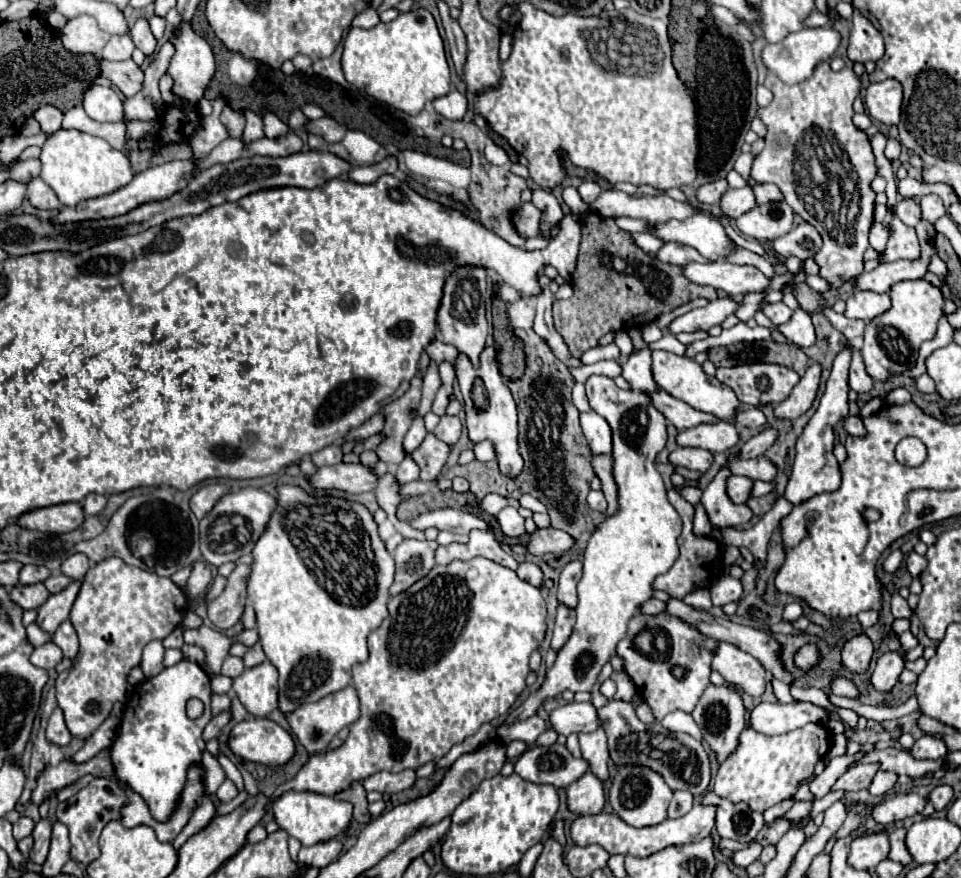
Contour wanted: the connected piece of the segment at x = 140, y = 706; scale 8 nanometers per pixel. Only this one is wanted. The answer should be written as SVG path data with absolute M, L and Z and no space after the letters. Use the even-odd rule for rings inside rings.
M189 660L165 668L155 678L145 680L131 694L117 734L115 744L111 746L111 762L115 778L119 784L127 784L137 792L149 806L157 822L165 822L173 816L179 806L181 792L187 780L187 768L201 764L205 742L201 732L211 720L211 686L205 670ZM189 698L203 700L203 714L195 720L189 720L185 714L185 704Z

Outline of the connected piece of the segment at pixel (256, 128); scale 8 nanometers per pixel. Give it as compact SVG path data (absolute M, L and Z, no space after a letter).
M245 112L245 144L249 144L249 140L259 140L265 136L263 132L263 118L259 118L253 112Z

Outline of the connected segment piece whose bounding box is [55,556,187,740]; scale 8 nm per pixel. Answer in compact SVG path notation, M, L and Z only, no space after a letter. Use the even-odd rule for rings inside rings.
M111 556L95 564L85 578L81 580L81 590L71 608L71 624L79 636L79 654L73 660L73 666L61 672L55 680L57 690L57 706L65 714L65 724L71 736L89 740L91 734L105 722L111 714L111 708L117 700L127 700L129 696L129 672L141 664L141 652L147 642L163 640L169 636L183 620L187 610L187 598L183 590L171 580L151 572L145 572L137 566L125 564L121 558Z

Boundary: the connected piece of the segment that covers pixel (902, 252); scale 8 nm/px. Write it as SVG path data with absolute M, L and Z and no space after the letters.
M899 218L893 220L893 232L885 250L885 256L877 254L873 248L865 250L865 260L883 260L883 262L893 262L899 258L905 260L919 260L921 258L921 250L919 250L919 240L915 234L915 228L905 226Z

